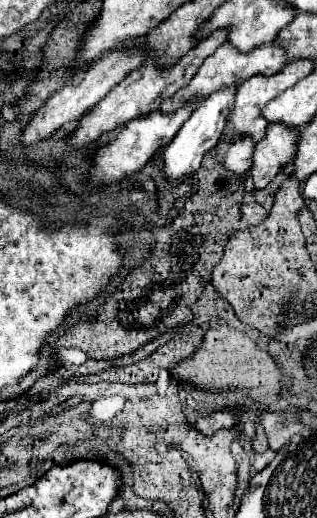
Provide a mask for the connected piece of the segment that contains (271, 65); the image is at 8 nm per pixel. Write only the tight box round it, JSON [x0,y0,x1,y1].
[157,42,287,114]

